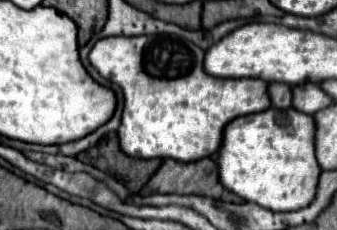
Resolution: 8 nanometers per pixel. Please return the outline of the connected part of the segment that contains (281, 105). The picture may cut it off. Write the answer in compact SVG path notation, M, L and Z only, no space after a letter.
M269 85L269 95L273 101L273 107L277 109L289 109L291 107L291 85Z

